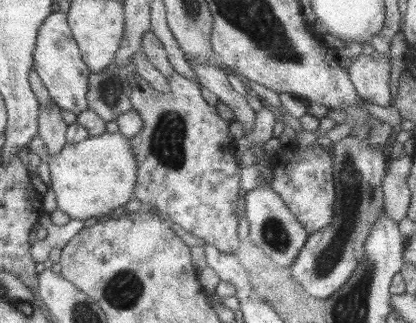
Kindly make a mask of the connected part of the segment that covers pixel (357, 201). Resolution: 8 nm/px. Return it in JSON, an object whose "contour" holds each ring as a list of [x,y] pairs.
{"contour":[[[351,133],[342,141],[331,144],[329,149],[335,182],[333,219],[326,228],[309,233],[289,268],[294,280],[307,293],[322,299],[332,296],[364,260],[366,237],[382,212],[384,199],[381,182],[387,169],[382,151],[372,147],[368,139],[358,140]]]}

